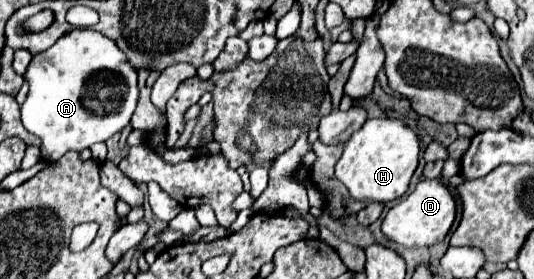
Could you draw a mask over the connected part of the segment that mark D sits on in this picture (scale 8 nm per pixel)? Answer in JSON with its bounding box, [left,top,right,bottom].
[382,179,456,247]

